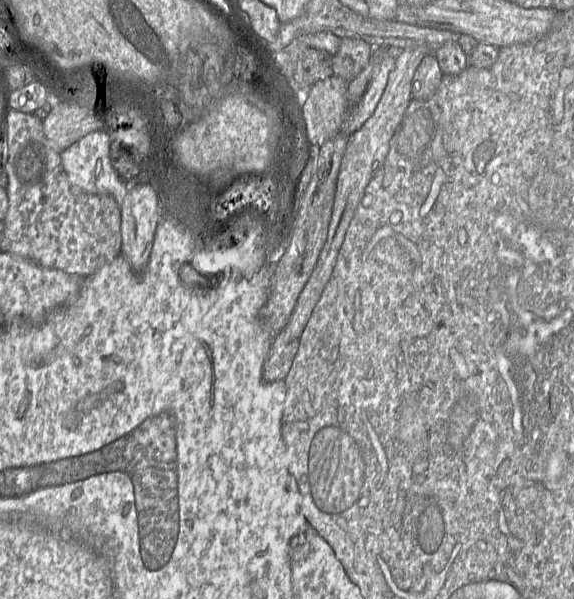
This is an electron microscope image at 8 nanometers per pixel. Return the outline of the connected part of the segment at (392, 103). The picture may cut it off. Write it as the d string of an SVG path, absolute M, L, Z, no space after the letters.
M415 47L398 51L394 69L391 71L386 88L372 116L363 126L349 137L337 179L337 190L326 243L320 253L316 267L301 291L292 316L285 326L287 335L299 338L310 319L312 311L330 280L346 231L355 211L364 196L365 189L383 163L390 150L390 142L403 120L412 101L412 79L423 57L428 53L425 47Z

